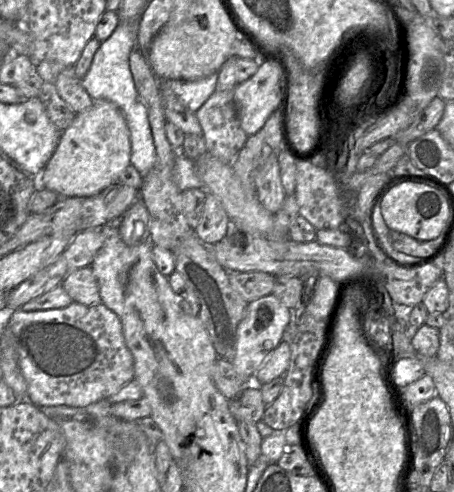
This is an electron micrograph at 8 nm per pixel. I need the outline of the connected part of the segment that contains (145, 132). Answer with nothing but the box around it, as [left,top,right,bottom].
[81,20,157,177]

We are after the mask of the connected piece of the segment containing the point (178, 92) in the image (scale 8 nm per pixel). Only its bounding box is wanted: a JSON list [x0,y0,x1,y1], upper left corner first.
[159,73,218,112]

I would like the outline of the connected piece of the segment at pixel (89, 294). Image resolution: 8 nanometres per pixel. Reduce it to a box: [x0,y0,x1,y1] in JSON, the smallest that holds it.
[61,266,101,305]

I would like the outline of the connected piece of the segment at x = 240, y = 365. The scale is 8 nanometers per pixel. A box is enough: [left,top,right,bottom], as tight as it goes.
[231,293,291,383]

